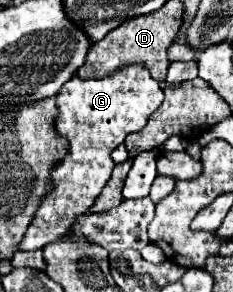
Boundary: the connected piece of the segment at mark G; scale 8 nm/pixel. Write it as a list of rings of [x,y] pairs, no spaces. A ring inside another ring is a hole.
[[[143,64],[123,66],[103,80],[81,80],[79,76],[73,76],[67,84],[63,84],[57,94],[57,130],[69,140],[69,152],[65,160],[53,168],[55,190],[49,192],[39,206],[23,244],[19,246],[21,250],[37,250],[63,238],[75,220],[83,212],[89,212],[113,172],[115,162],[111,160],[111,152],[125,140],[127,134],[141,130],[161,102],[163,88],[151,78]]]

